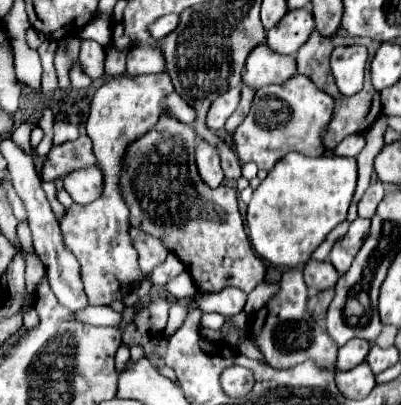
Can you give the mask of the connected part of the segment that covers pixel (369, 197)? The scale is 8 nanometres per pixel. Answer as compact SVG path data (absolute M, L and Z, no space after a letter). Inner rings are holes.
M374 179L374 181L370 183L368 191L364 193L364 197L362 197L360 203L358 203L358 215L370 219L370 217L376 213L376 207L378 207L378 203L382 201L382 197L384 197L384 185L382 185L378 179Z

